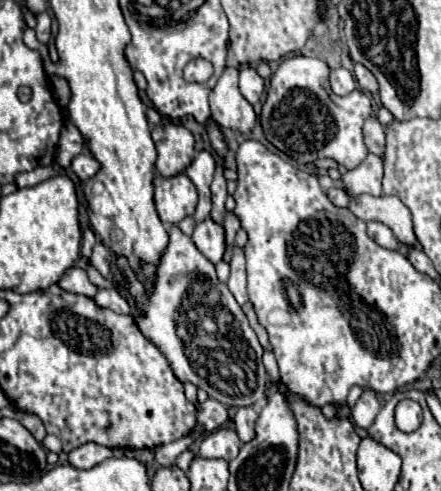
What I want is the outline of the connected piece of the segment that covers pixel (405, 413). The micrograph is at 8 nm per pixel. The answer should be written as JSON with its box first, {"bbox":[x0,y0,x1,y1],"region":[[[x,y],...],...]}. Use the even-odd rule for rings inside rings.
{"bbox":[395,400,421,428],"region":[[[401,400],[395,408],[395,424],[399,428],[421,424],[421,406],[415,400]]]}

